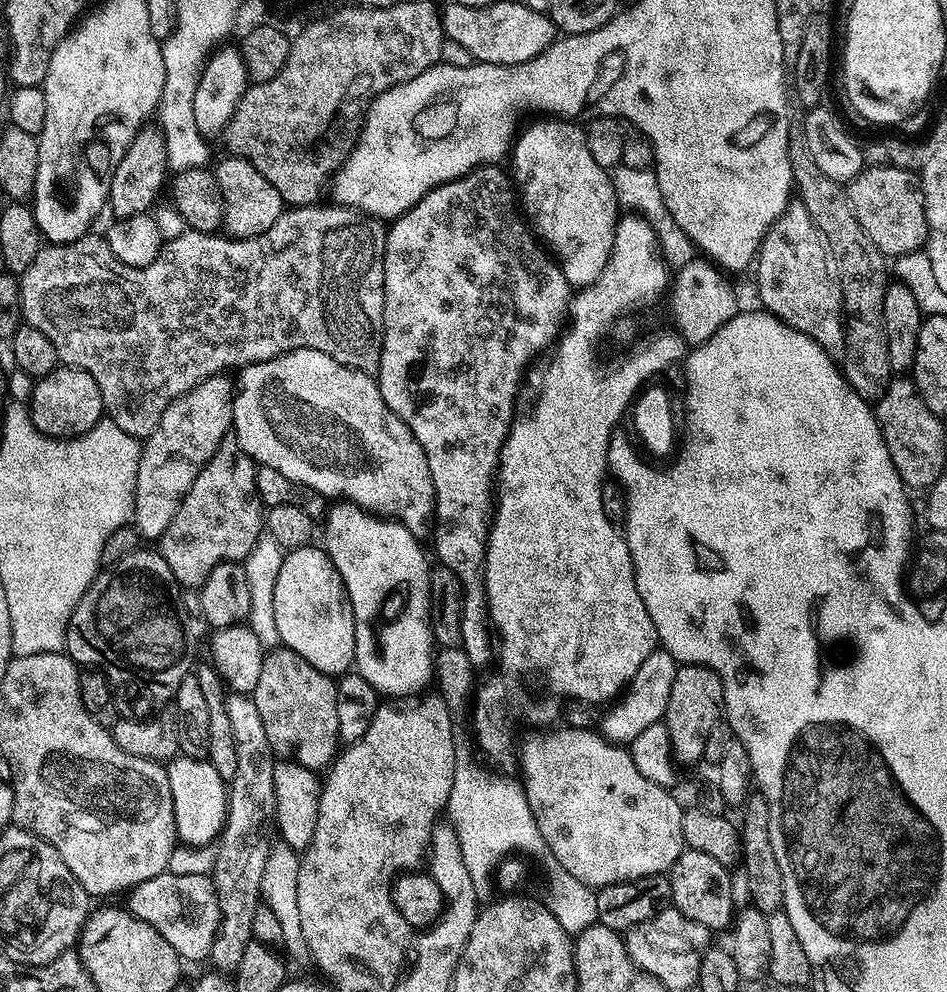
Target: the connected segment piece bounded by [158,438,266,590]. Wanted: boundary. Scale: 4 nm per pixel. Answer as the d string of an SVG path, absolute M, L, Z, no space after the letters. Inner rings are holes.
M225 438L218 450L208 459L204 469L194 478L190 490L184 495L184 500L178 506L178 514L166 526L160 535L158 551L163 556L166 566L174 574L174 578L183 589L199 589L204 579L218 566L227 560L242 562L254 550L258 538L266 528L266 512L256 497L256 469L258 465L242 450L242 446L234 438Z

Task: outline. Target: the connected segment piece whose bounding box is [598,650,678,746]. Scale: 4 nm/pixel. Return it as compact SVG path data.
M657 650L650 654L650 658L646 658L646 662L642 662L642 666L638 666L638 674L634 674L632 683L628 685L626 691L611 705L609 712L603 713L602 719L599 721L598 728L602 735L613 744L621 746L631 745L634 738L638 738L638 734L642 734L642 730L646 730L646 726L654 726L661 723L666 714L666 706L670 702L670 690L674 686L674 674L677 670L677 662L669 652Z

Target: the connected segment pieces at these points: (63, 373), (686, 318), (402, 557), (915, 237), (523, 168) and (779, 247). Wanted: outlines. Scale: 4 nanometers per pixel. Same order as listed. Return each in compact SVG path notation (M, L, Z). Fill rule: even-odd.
M58 366L33 383L30 411L36 429L42 435L54 436L57 440L71 440L74 436L86 434L105 415L98 382L94 382L94 378L81 368L67 366Z
M697 258L686 266L682 266L674 276L674 285L670 294L672 308L676 311L676 324L684 343L695 346L706 342L730 318L734 318L738 311L736 292L728 285L727 277L718 273L707 259Z
M351 502L333 504L336 505L327 509L322 520L322 547L334 562L352 604L356 627L355 671L385 697L402 698L417 693L425 689L428 679L431 681L434 676L434 641L428 624L430 563L420 549L421 541L395 518L385 518Z
M866 166L846 185L848 201L858 218L858 226L866 230L870 242L878 246L885 257L919 252L928 242L928 223L924 192L913 173L901 168L874 168Z
M536 119L540 120L515 137L510 152L514 184L535 235L550 249L568 285L579 290L596 281L612 253L618 219L616 191L611 175L594 162L579 123Z
M799 202L791 203L783 216L769 229L760 243L760 251L754 261L756 272L756 292L760 295L763 311L770 312L783 320L794 330L817 340L829 354L844 351L844 303L840 278L836 275L833 253L824 242L824 235L818 230L814 218Z

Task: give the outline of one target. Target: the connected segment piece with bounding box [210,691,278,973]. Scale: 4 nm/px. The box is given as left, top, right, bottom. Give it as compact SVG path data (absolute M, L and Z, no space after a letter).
M229 691L225 695L224 701L226 702L226 714L230 718L230 730L234 734L234 746L238 749L238 770L234 770L234 778L227 789L227 820L214 848L210 873L220 911L220 925L214 938L210 962L215 969L231 973L239 964L246 946L253 943L254 910L262 903L260 887L262 878L266 874L268 855L272 853L274 847L273 841L268 841L268 823L270 826L276 815L274 770L278 760L270 746L270 738L266 738L266 730L262 727L262 717L258 714L258 706L254 706L251 695Z

